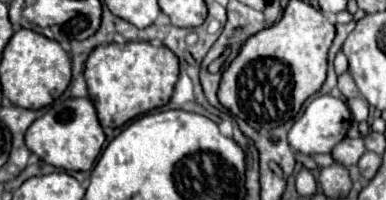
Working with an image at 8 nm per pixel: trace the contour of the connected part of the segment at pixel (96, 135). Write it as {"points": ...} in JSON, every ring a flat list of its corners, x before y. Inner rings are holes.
{"points":[[68,98,54,102,52,108,40,120,36,120,32,128,28,128,26,136,30,152,34,152,46,164,64,170,92,170,96,158,102,152,104,140,106,138,98,122,98,114,90,98]]}

